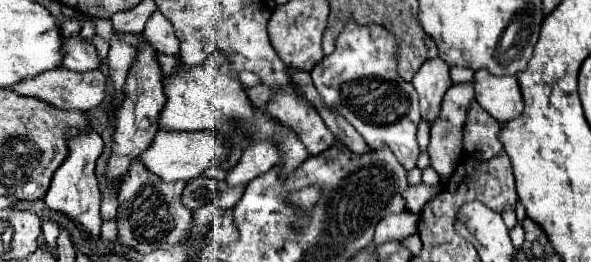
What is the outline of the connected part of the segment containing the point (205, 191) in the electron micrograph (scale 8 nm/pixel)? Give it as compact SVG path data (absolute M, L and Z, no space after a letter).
M198 176L186 184L180 200L186 208L194 210L196 206L204 206L204 202L218 202L222 190L224 190L224 182L206 178L206 176Z

